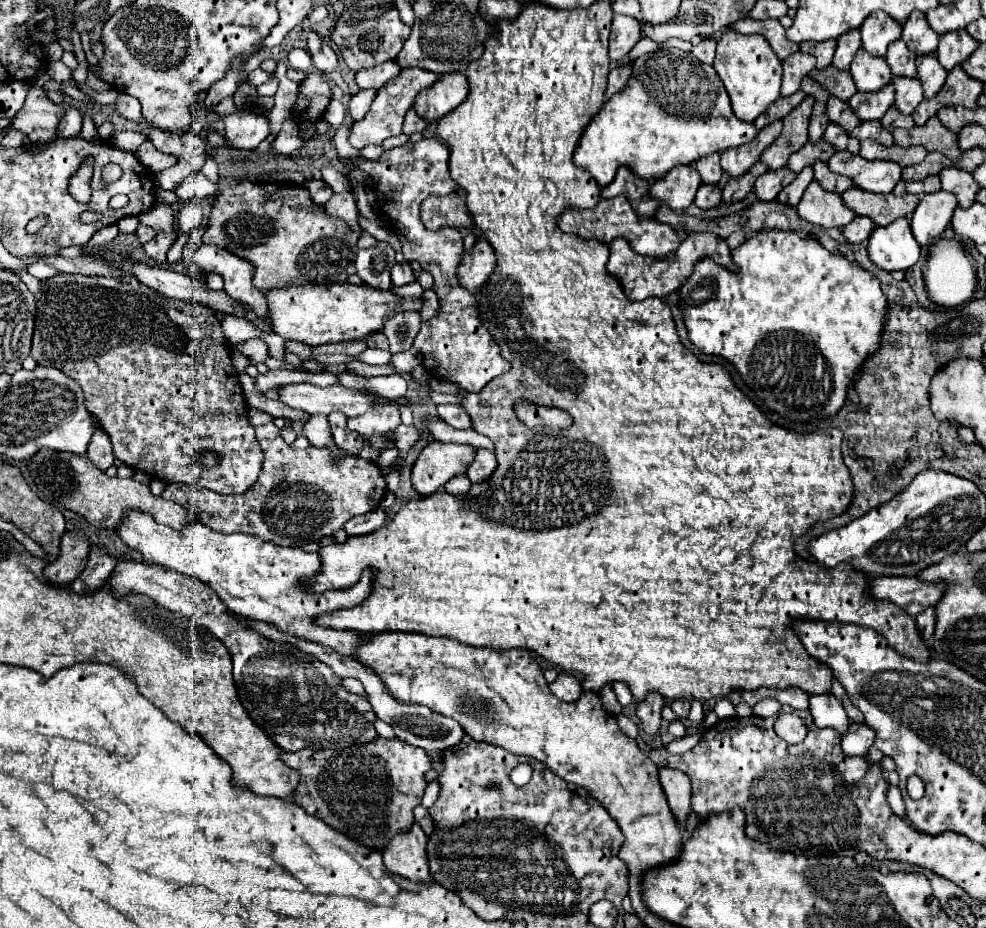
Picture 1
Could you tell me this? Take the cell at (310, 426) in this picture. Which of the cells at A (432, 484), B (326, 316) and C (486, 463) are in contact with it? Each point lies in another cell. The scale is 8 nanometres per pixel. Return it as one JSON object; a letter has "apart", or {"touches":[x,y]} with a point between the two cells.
{"A":"apart","B":"apart","C":"apart"}

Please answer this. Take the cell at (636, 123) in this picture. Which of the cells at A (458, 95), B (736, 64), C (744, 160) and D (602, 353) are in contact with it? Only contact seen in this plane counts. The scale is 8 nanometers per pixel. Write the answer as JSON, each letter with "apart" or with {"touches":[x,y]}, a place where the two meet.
{"A":"apart","B":{"touches":[729,97]},"C":{"touches":[741,145]},"D":{"touches":[576,146]}}

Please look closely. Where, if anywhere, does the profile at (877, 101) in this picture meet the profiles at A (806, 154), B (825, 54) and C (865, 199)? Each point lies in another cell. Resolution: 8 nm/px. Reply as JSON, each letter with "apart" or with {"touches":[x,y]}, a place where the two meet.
{"A":"apart","B":"apart","C":"apart"}

